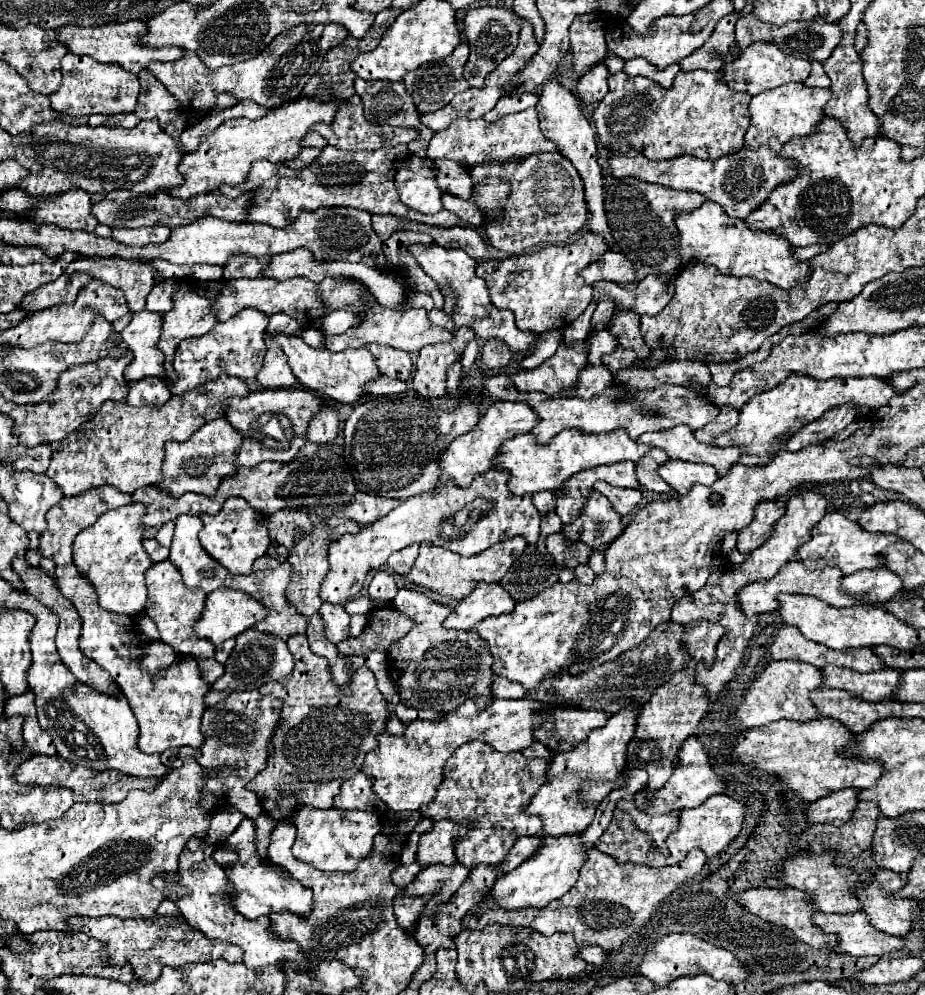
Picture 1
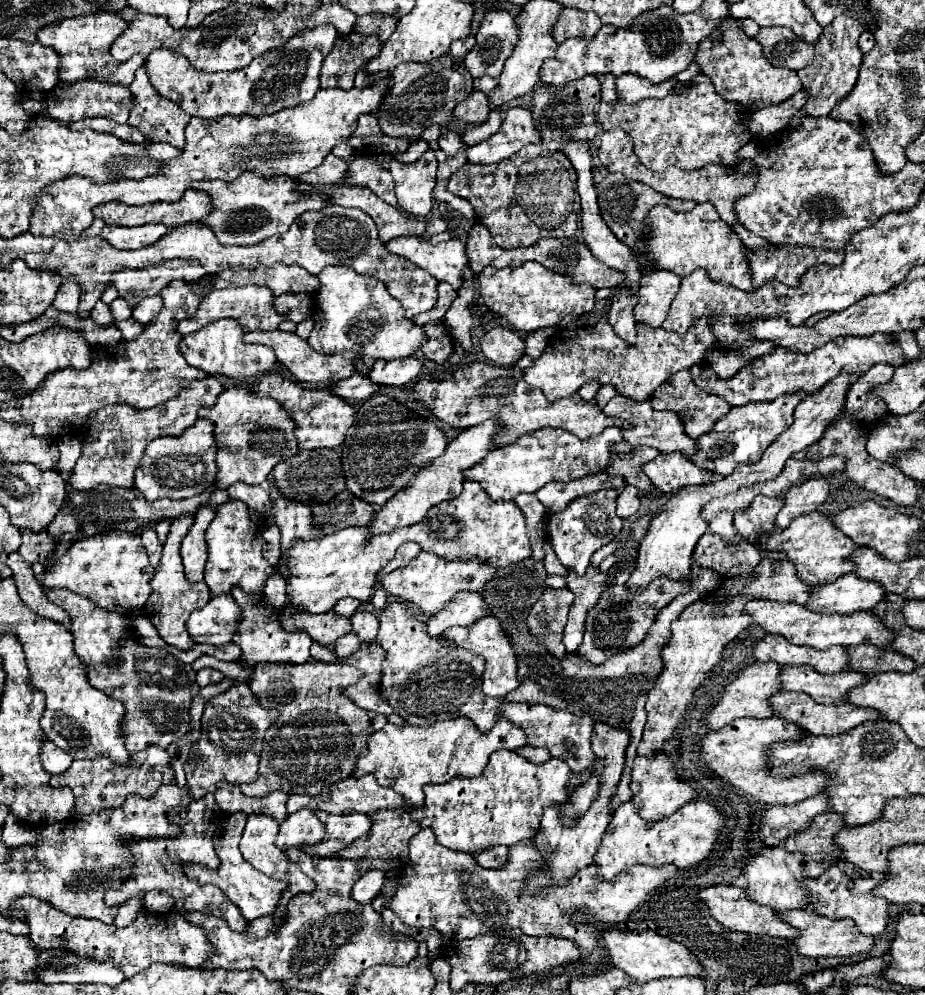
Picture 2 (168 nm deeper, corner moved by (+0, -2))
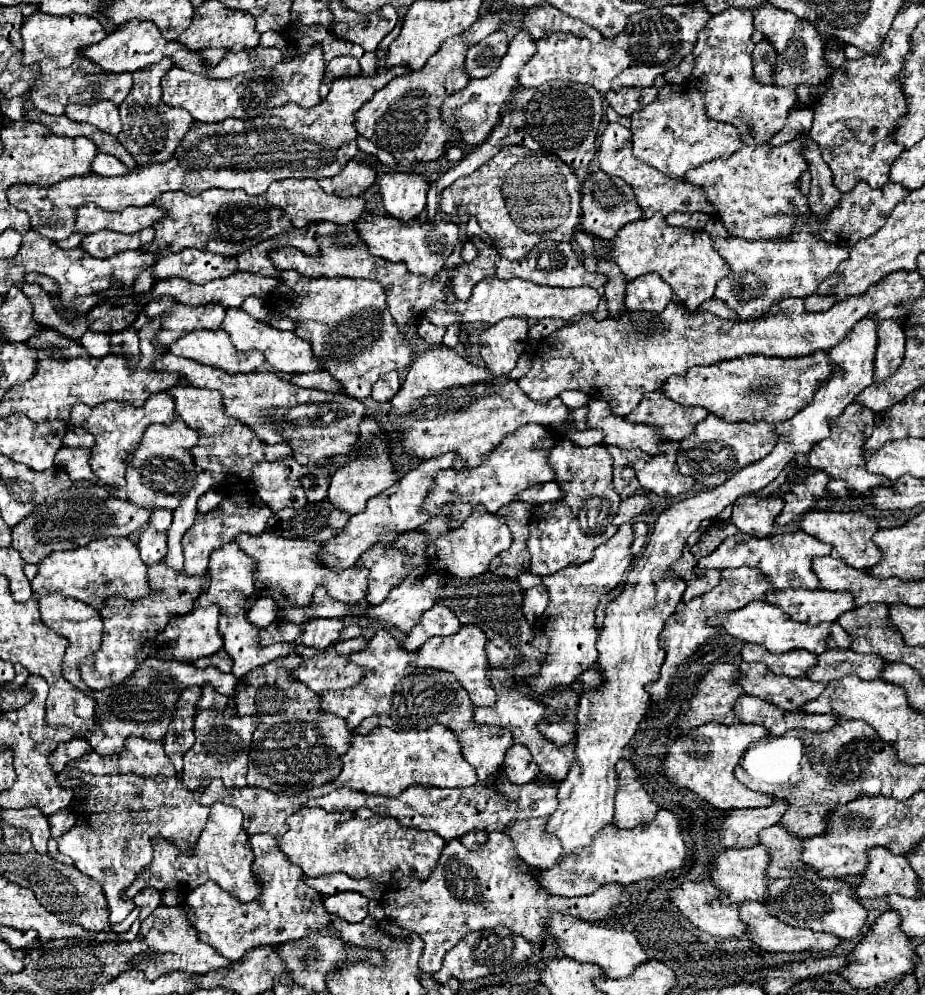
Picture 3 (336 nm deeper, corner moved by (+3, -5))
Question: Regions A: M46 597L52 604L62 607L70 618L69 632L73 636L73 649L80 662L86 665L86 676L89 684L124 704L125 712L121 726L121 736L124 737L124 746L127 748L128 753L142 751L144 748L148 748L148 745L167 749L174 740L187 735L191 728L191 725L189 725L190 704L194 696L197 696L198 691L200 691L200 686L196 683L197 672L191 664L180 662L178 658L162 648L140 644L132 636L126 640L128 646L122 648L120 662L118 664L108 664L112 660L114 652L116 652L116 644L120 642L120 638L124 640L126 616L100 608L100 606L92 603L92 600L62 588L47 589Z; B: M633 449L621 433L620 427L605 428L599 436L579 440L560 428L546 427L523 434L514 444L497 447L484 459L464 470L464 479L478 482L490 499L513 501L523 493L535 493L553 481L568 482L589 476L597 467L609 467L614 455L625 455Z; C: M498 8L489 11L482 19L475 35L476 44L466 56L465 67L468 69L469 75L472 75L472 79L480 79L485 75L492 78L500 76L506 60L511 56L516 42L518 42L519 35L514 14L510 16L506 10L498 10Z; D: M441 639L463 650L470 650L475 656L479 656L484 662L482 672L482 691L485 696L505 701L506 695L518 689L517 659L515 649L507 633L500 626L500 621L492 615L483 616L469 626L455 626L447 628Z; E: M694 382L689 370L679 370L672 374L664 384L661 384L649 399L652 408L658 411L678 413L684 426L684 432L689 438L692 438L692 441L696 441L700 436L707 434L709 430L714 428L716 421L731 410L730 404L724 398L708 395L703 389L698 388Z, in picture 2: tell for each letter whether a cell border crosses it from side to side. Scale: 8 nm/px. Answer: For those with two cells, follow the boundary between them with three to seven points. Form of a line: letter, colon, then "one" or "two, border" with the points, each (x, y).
A: one
B: one
C: one
D: one
E: one

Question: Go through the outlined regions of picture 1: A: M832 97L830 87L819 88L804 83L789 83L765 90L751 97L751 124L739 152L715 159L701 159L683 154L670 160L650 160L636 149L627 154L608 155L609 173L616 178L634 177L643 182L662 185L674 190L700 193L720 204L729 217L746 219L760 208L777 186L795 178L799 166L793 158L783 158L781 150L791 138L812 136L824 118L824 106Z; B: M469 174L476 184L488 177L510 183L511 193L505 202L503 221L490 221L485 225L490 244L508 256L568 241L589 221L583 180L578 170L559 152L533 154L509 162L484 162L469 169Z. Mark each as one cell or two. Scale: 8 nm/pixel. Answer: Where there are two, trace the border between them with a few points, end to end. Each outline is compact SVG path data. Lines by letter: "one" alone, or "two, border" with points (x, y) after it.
A: one
B: one

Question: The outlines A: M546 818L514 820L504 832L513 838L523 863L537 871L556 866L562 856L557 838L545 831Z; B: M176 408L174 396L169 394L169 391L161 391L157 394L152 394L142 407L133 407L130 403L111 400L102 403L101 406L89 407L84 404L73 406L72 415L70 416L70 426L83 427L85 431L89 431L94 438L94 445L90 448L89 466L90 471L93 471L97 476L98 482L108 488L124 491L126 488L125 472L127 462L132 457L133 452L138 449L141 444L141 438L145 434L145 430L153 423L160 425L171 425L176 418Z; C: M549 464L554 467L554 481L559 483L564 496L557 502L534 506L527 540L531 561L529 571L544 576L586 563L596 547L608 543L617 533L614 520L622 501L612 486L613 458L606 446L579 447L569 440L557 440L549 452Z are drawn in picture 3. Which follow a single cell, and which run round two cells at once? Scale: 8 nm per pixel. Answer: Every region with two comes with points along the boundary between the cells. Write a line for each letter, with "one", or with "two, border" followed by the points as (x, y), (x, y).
A: one
B: one
C: one

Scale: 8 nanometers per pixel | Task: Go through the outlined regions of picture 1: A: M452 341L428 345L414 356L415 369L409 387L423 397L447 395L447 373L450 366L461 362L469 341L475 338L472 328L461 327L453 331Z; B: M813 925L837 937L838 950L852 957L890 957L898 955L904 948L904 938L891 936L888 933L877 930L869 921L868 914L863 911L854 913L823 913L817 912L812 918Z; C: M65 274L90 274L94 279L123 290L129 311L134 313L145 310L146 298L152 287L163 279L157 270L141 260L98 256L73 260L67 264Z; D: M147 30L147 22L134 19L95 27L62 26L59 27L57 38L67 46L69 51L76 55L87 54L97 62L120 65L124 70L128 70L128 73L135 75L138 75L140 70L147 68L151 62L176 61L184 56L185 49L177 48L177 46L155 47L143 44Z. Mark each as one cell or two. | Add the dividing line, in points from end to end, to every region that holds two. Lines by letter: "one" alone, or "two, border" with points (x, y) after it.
A: one
B: one
C: one
D: one

